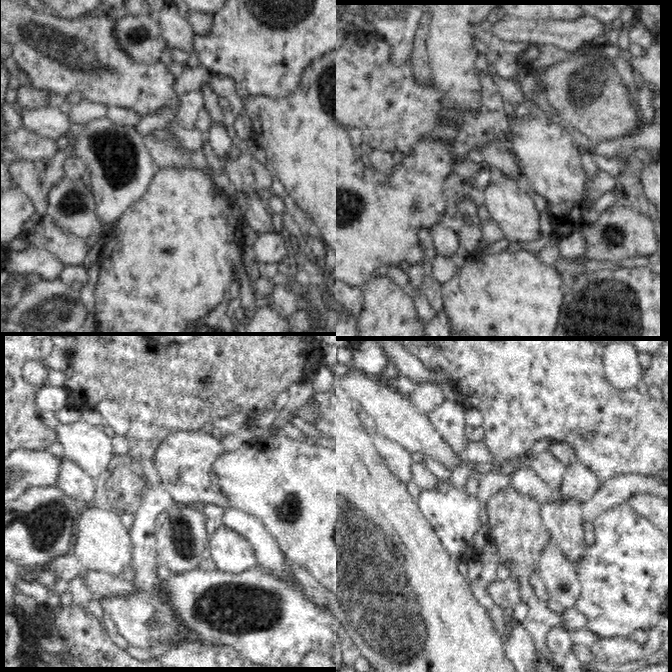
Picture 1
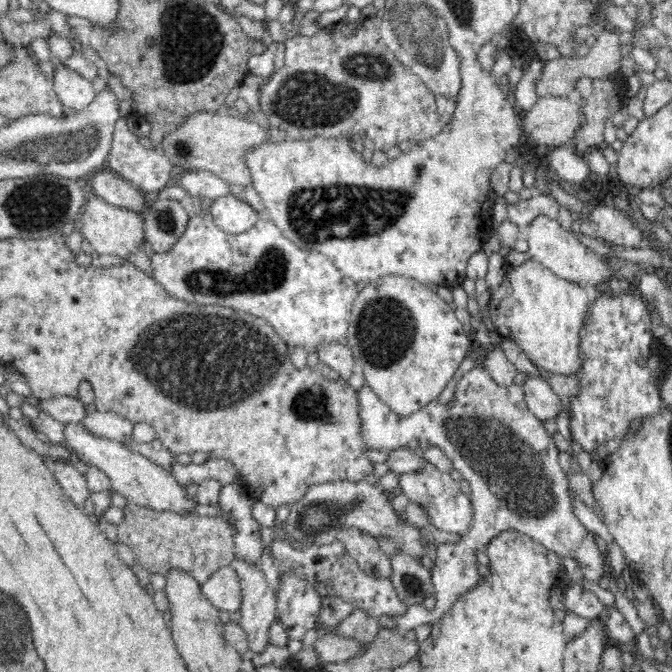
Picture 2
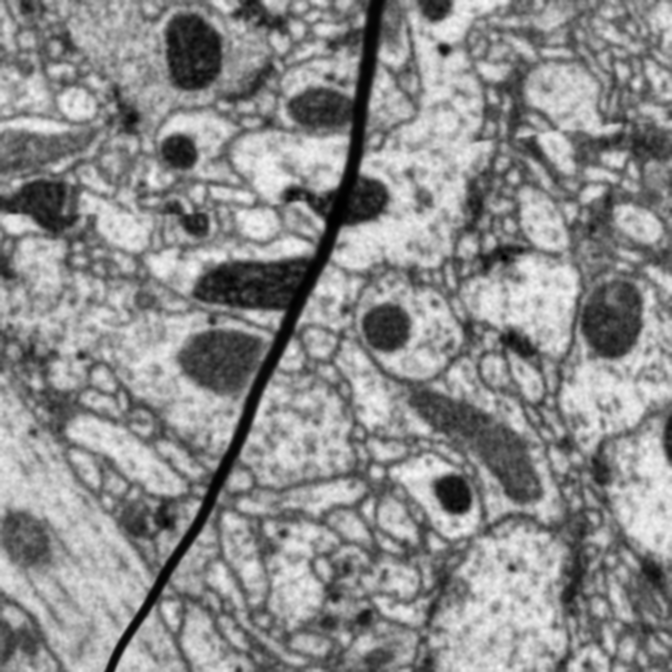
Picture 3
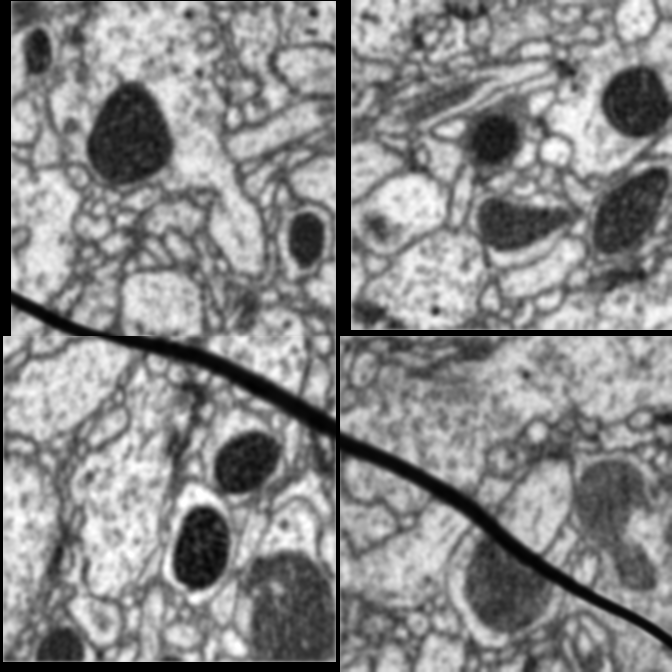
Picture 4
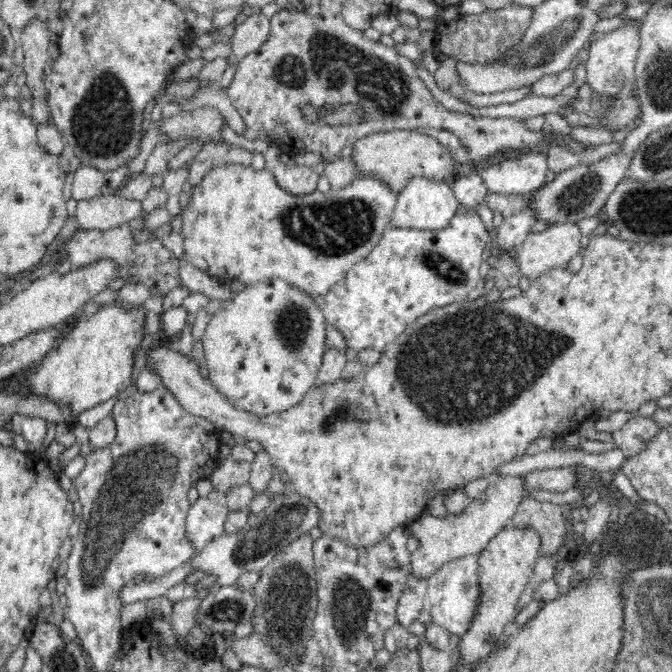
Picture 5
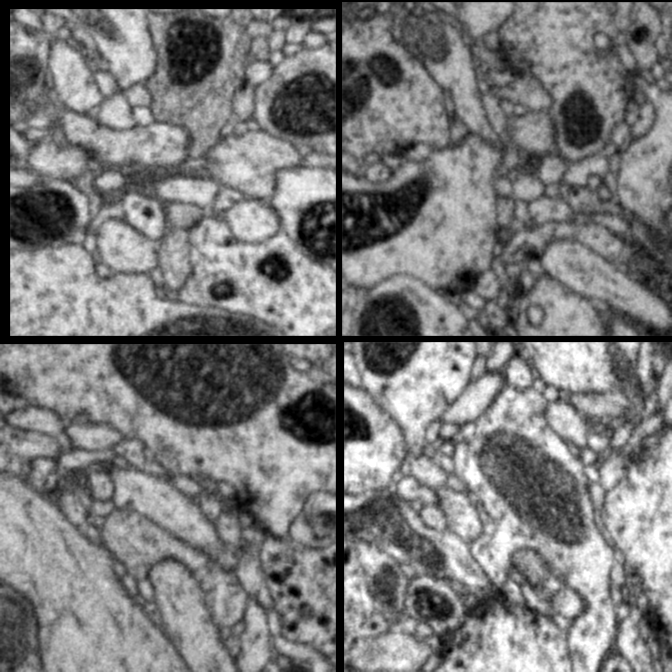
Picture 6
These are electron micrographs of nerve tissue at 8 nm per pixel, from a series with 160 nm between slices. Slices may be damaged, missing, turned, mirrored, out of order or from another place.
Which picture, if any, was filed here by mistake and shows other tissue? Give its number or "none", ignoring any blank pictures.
none

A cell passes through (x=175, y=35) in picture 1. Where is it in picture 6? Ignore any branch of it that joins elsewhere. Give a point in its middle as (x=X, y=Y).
(x=567, y=422)

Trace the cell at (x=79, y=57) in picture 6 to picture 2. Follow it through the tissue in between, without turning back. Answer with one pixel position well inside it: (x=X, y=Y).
(x=74, y=92)

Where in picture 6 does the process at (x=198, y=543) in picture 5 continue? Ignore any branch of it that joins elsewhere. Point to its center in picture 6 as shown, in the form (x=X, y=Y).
(x=463, y=516)

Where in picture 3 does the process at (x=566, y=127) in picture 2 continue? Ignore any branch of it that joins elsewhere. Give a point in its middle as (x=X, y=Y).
(x=568, y=94)

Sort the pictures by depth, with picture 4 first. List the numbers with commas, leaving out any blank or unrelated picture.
4, 5, 6, 2, 3, 1

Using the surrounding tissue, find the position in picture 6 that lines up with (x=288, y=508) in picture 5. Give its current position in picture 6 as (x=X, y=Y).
(x=391, y=514)

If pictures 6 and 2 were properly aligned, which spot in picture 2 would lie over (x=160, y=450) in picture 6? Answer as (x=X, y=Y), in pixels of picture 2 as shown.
(x=160, y=442)

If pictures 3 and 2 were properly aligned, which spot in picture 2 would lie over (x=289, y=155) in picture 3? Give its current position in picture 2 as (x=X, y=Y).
(x=285, y=149)

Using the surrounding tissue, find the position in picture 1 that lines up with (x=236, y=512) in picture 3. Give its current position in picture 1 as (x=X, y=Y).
(x=573, y=524)

